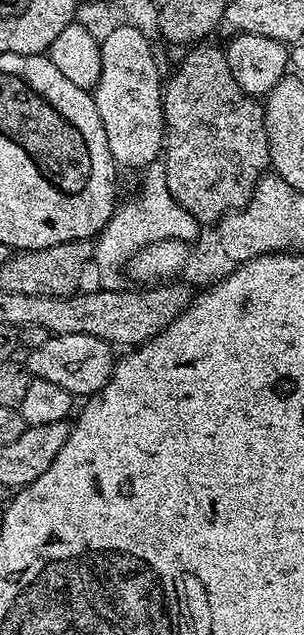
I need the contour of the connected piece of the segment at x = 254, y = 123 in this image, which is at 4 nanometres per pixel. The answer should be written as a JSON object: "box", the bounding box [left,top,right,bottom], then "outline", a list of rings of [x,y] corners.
{"box":[162,44,271,224],"outline":[[[196,44],[183,52],[184,59],[172,75],[167,75],[164,92],[164,148],[162,165],[166,186],[174,200],[190,212],[199,224],[219,223],[228,214],[242,210],[271,163],[263,105],[253,95],[242,92],[230,72],[228,55],[223,49]]]}

